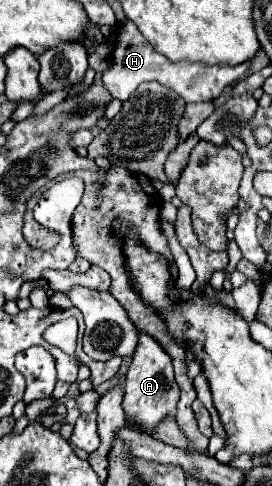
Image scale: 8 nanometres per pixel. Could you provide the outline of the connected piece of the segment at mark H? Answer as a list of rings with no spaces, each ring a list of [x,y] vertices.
[[[127,22],[119,28],[117,46],[113,50],[111,68],[103,74],[103,86],[109,90],[109,96],[113,100],[125,100],[125,96],[133,94],[133,88],[141,82],[159,82],[161,86],[169,88],[177,96],[181,96],[185,102],[205,102],[211,98],[217,98],[227,86],[237,82],[249,68],[249,62],[239,66],[225,66],[225,68],[213,68],[205,64],[189,64],[185,60],[181,62],[169,62],[165,56],[153,50],[153,46],[141,36],[137,26],[133,22]]]

